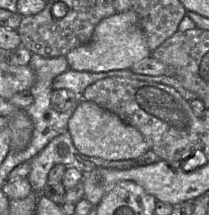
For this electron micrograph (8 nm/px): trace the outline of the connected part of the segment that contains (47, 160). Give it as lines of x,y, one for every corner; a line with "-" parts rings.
68,131
54,137
31,161
28,180
32,191
43,194
48,181
49,171
57,164
74,167
82,173
89,173
97,168
131,169
153,164
161,160
149,149
138,158
127,160
106,160
99,157
86,156
75,147

